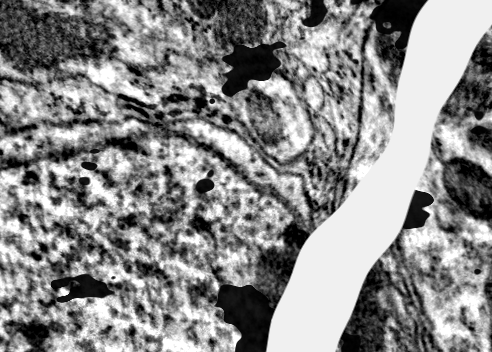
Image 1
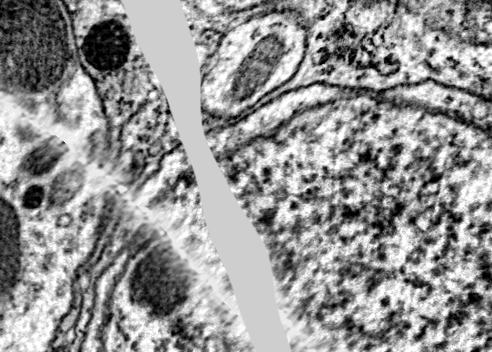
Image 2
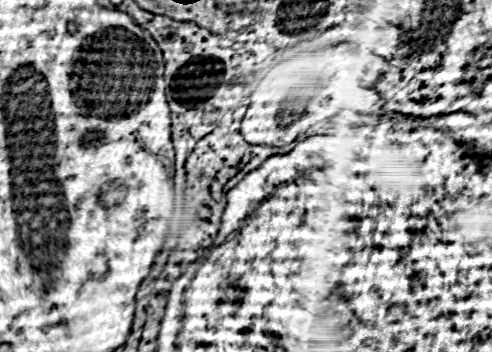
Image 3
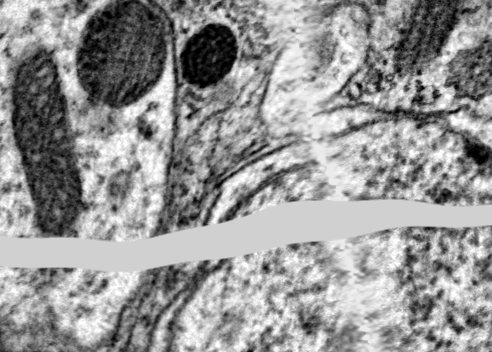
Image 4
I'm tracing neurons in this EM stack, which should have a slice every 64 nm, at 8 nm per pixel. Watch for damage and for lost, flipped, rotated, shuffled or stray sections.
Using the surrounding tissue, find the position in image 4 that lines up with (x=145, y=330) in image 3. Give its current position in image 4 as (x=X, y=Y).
(x=127, y=351)

